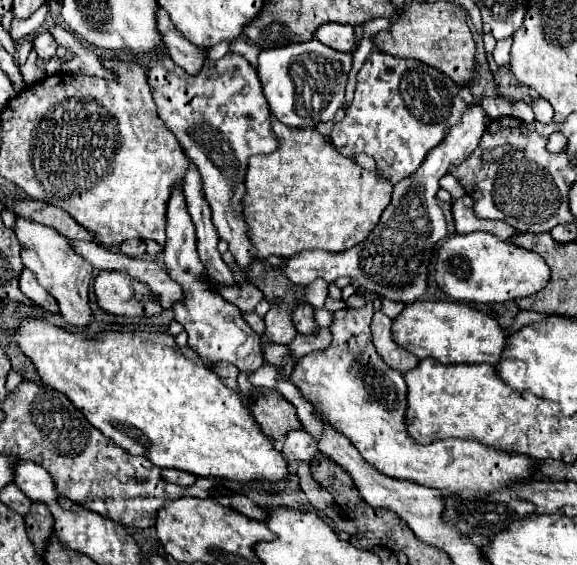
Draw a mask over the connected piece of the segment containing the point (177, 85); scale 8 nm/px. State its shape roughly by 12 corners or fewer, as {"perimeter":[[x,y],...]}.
{"perimeter":[[165,52],[147,82],[201,174],[221,240],[247,280],[265,264],[245,224],[249,156],[279,148],[241,54],[197,76]]}

